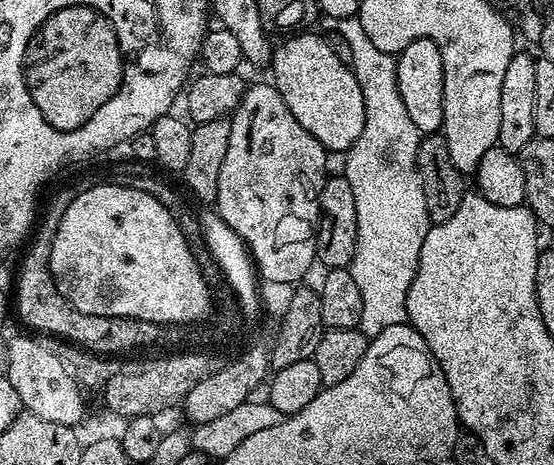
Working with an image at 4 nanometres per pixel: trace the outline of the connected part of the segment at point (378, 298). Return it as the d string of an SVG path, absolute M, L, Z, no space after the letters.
M357 17L337 20L336 30L344 33L348 46L352 49L352 61L348 65L354 72L360 85L360 93L364 93L364 133L356 137L349 151L345 152L346 171L344 178L352 185L352 197L356 197L356 253L348 270L360 289L360 297L364 301L364 309L360 313L358 327L367 337L384 333L392 325L407 322L406 298L408 289L416 277L416 269L420 261L420 245L424 245L424 237L431 229L428 209L424 205L424 185L420 181L420 173L416 166L416 149L420 133L416 125L412 125L412 117L408 117L408 109L404 109L404 101L400 98L400 89L396 85L397 58L387 48L372 45L368 41L368 33L360 25Z

